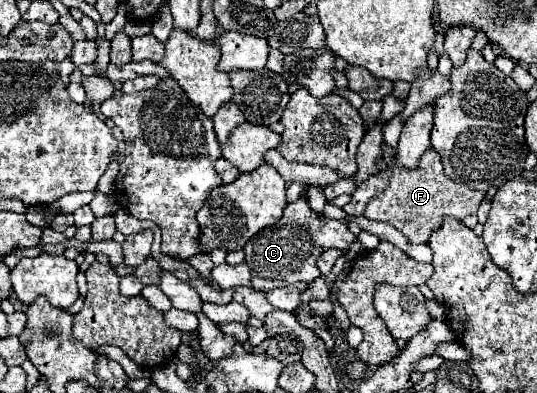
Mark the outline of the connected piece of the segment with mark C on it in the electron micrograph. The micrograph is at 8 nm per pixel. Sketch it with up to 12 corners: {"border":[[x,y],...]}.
{"border":[[306,199],[244,245],[250,287],[268,293],[320,277],[318,255],[356,235]]}

